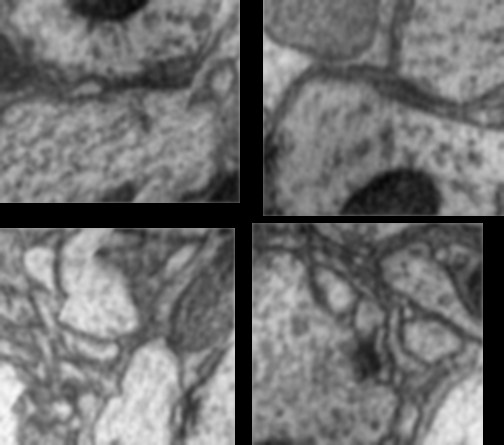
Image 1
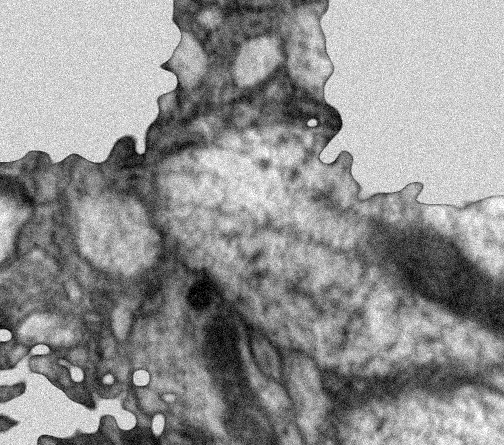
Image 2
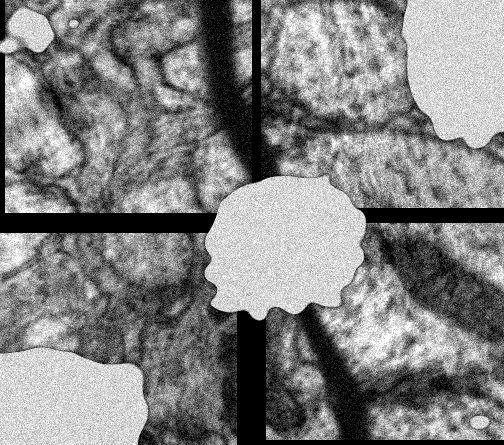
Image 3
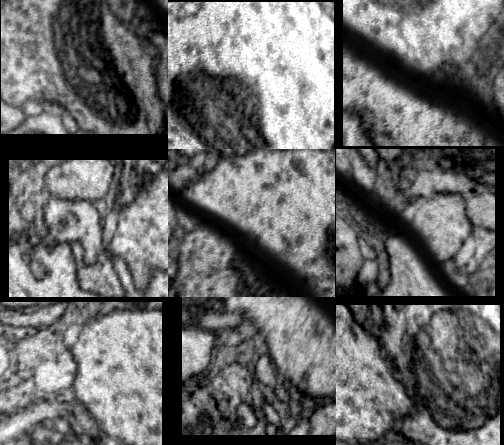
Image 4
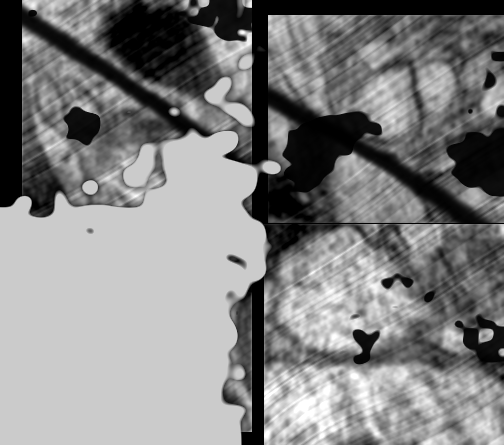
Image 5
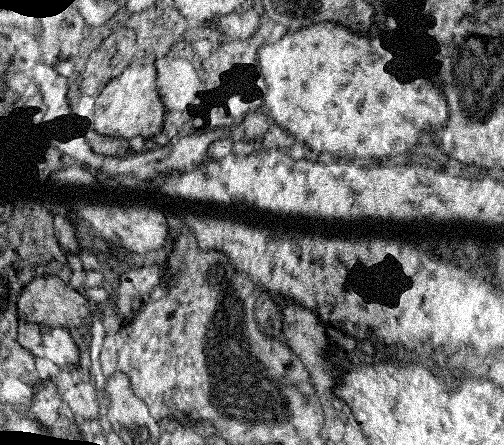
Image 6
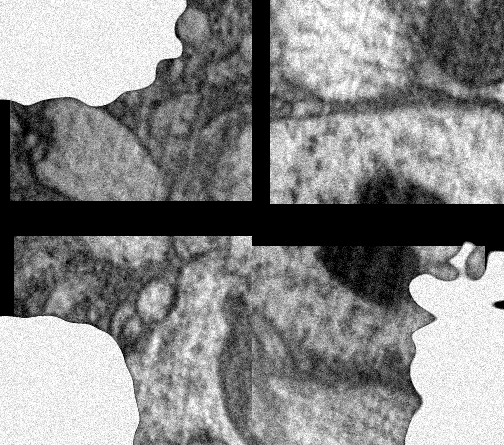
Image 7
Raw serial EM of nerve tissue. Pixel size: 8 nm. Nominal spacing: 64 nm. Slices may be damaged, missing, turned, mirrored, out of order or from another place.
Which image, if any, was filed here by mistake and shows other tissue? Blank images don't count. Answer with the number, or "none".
none

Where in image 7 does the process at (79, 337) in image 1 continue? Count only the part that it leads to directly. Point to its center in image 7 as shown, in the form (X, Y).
(140, 96)

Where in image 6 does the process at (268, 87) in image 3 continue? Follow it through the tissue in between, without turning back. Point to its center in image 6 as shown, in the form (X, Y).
(256, 125)

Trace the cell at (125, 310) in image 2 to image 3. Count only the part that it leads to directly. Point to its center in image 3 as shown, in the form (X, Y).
(133, 344)

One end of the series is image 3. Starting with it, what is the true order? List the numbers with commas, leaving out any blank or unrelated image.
3, 2, 6, 5, 4, 7, 1

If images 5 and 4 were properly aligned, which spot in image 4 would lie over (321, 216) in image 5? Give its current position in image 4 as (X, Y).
(249, 323)

